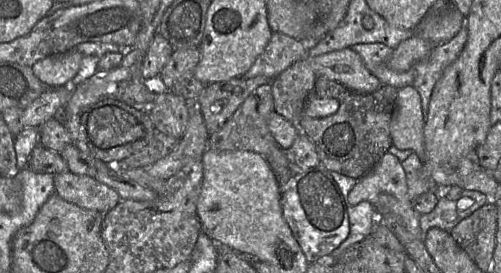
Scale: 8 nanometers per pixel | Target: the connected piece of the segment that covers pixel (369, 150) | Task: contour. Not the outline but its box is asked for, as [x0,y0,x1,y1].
[297,76,398,180]

